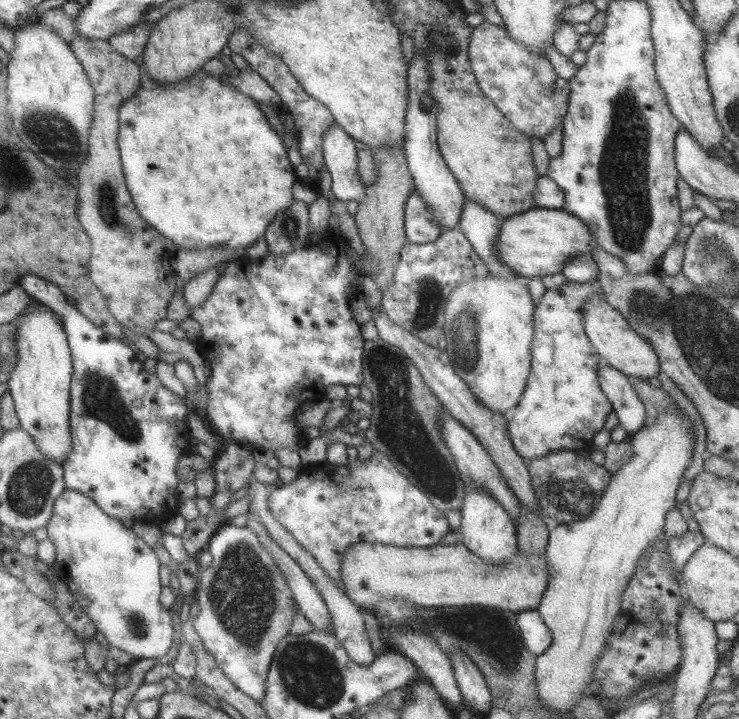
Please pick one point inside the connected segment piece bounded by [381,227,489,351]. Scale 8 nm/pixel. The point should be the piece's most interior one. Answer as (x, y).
(426, 274)

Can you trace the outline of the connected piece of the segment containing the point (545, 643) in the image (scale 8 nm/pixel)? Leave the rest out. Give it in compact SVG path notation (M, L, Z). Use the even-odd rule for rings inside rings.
M521 611L517 614L516 620L523 638L523 644L532 654L538 656L551 645L552 633L537 611Z

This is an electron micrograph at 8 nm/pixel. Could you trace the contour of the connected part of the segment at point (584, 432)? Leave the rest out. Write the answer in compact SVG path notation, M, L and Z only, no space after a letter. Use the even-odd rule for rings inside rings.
M566 280L564 286L555 291L547 291L544 293L542 298L540 299L540 303L536 306L534 311L534 338L531 346L531 372L530 377L527 380L526 388L524 389L524 394L522 399L518 402L518 405L515 407L513 413L509 416L509 420L507 422L507 431L511 436L512 444L516 449L516 452L525 459L534 460L535 458L542 458L544 456L548 456L550 453L564 449L572 449L572 450L580 450L584 448L590 440L593 440L594 434L596 432L602 430L604 423L606 422L606 418L608 418L609 414L612 412L612 404L608 401L608 397L603 393L603 390L598 385L598 375L596 375L596 368L598 368L598 364L602 362L601 357L597 354L596 348L590 343L590 339L586 335L583 325L583 304L586 301L589 301L589 298L592 295L598 295L594 293L594 289L592 288L593 282L572 282L571 280Z

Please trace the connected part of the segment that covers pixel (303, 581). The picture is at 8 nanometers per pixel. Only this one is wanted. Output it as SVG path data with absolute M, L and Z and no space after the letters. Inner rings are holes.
M253 512L248 513L249 519L246 527L253 528L265 550L279 564L288 586L292 589L300 613L312 623L314 631L318 630L333 634L331 615L323 596L319 593L315 584L310 580L309 576L306 576L302 567L297 562L294 562L292 557L269 537L257 516Z

